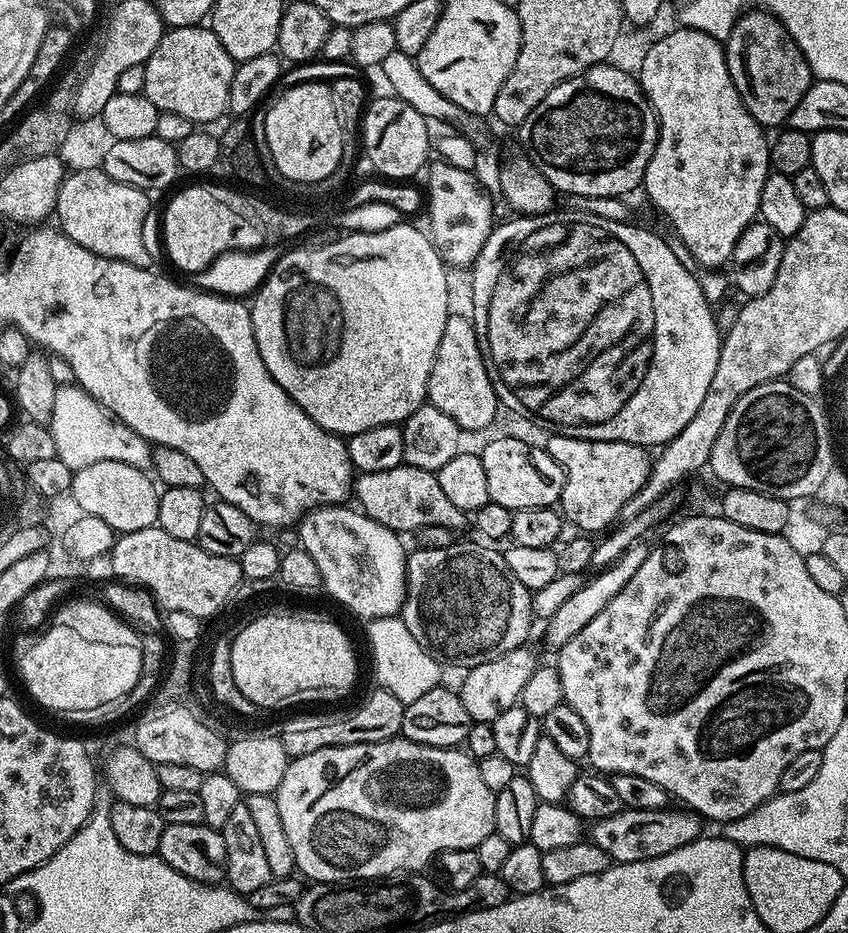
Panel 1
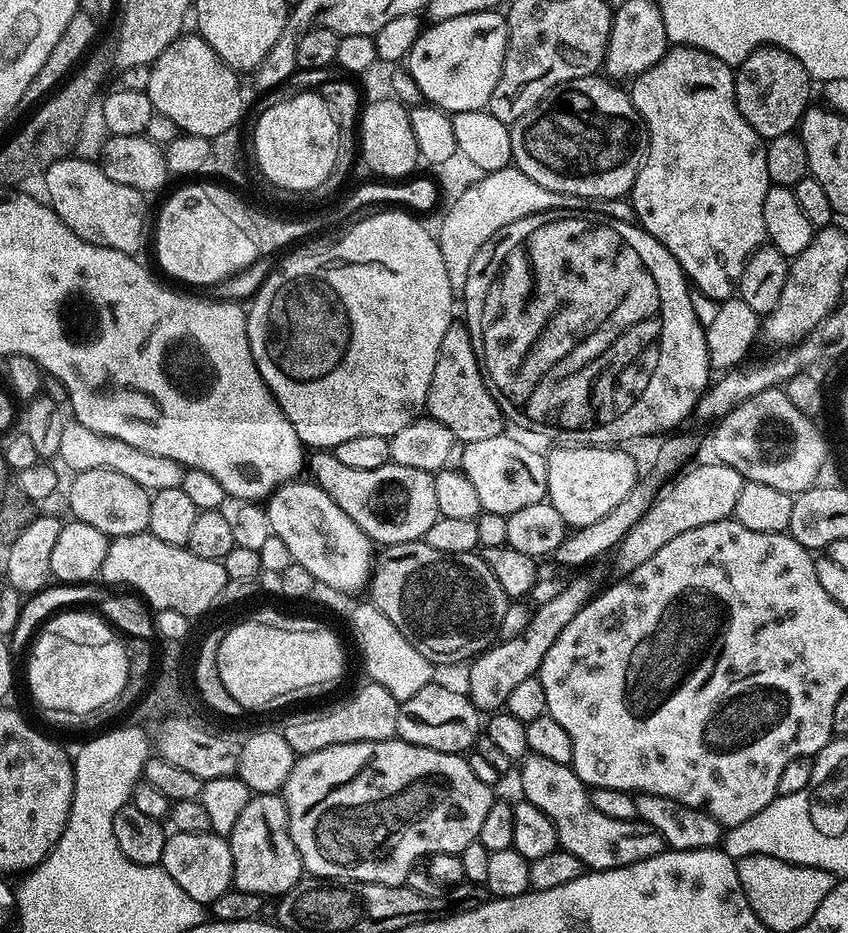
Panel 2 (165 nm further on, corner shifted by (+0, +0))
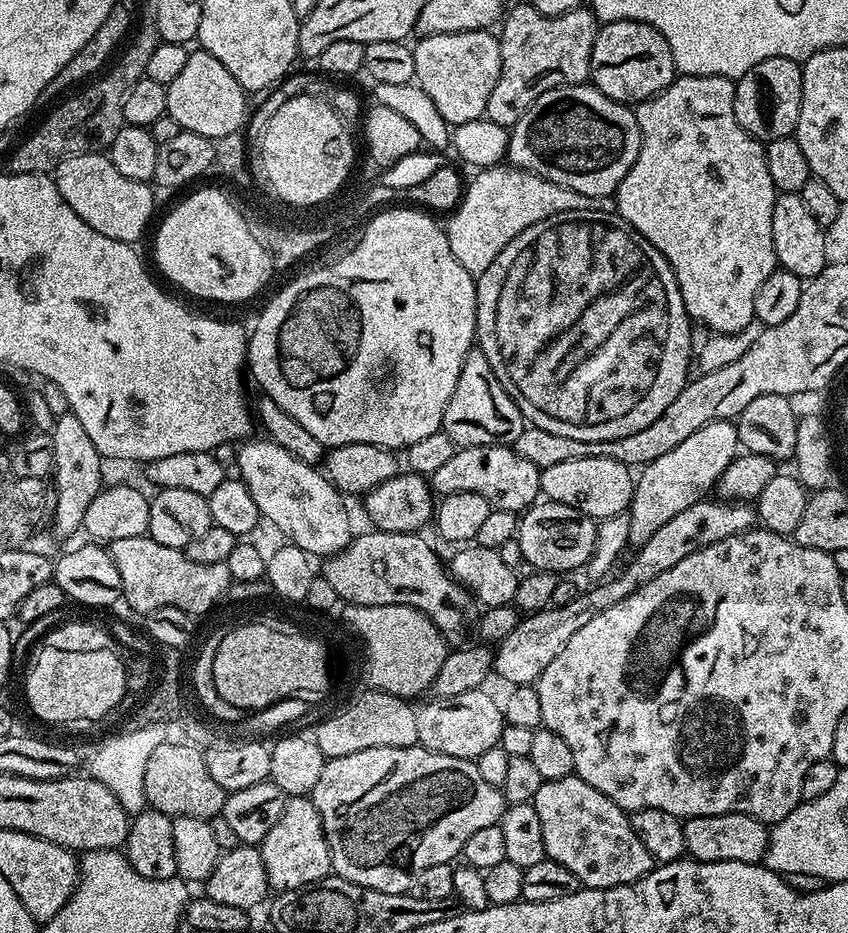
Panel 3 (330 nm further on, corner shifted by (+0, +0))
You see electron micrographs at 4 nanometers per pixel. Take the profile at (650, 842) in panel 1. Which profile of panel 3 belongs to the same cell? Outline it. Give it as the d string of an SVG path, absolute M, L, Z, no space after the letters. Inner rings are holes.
M573 774L544 781L530 803L542 826L545 857L566 866L583 887L613 888L632 884L652 871L652 855L638 842L629 813L580 776Z

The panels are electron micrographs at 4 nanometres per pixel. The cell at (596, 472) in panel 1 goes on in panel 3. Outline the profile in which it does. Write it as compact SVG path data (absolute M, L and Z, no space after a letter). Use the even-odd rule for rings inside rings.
M574 458L540 473L541 493L553 504L565 504L597 521L623 513L631 505L634 476L629 465L614 458Z

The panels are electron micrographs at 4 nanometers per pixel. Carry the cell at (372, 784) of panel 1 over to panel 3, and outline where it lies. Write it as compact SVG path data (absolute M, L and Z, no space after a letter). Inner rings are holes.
M378 746L370 750L358 750L358 754L346 754L342 758L333 760L325 759L322 766L322 774L318 774L318 782L310 794L318 814L322 818L322 830L326 834L326 842L332 859L332 872L342 877L343 880L354 882L358 886L366 886L374 890L382 890L386 894L411 893L414 878L426 866L438 866L439 864L452 864L461 855L466 842L486 827L499 825L501 816L504 815L506 801L503 791L492 788L490 782L478 774L478 766L471 760L454 758L450 754L438 754L431 752L429 748L395 748L394 746Z

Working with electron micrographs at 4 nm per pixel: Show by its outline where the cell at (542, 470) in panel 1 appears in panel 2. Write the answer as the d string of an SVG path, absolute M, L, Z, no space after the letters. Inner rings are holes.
M511 434L465 443L458 456L458 468L470 478L474 490L478 490L484 512L508 516L522 510L522 506L541 503L548 495L547 459L543 455L540 457L530 445L515 440Z

